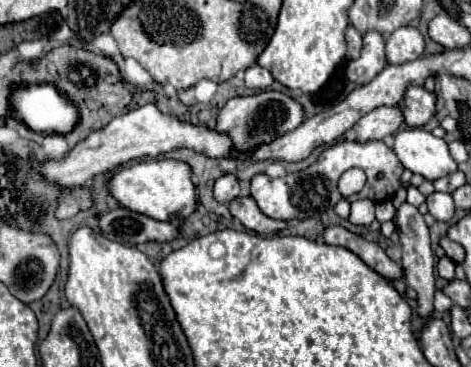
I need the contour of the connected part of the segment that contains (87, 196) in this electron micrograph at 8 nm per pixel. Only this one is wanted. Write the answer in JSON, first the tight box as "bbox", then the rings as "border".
{"bbox":[57,187,93,219],"border":[[[81,187],[81,189],[71,189],[69,193],[61,193],[57,197],[57,219],[69,219],[69,217],[75,217],[77,213],[85,211],[93,207],[93,193],[91,189],[87,187]]]}

